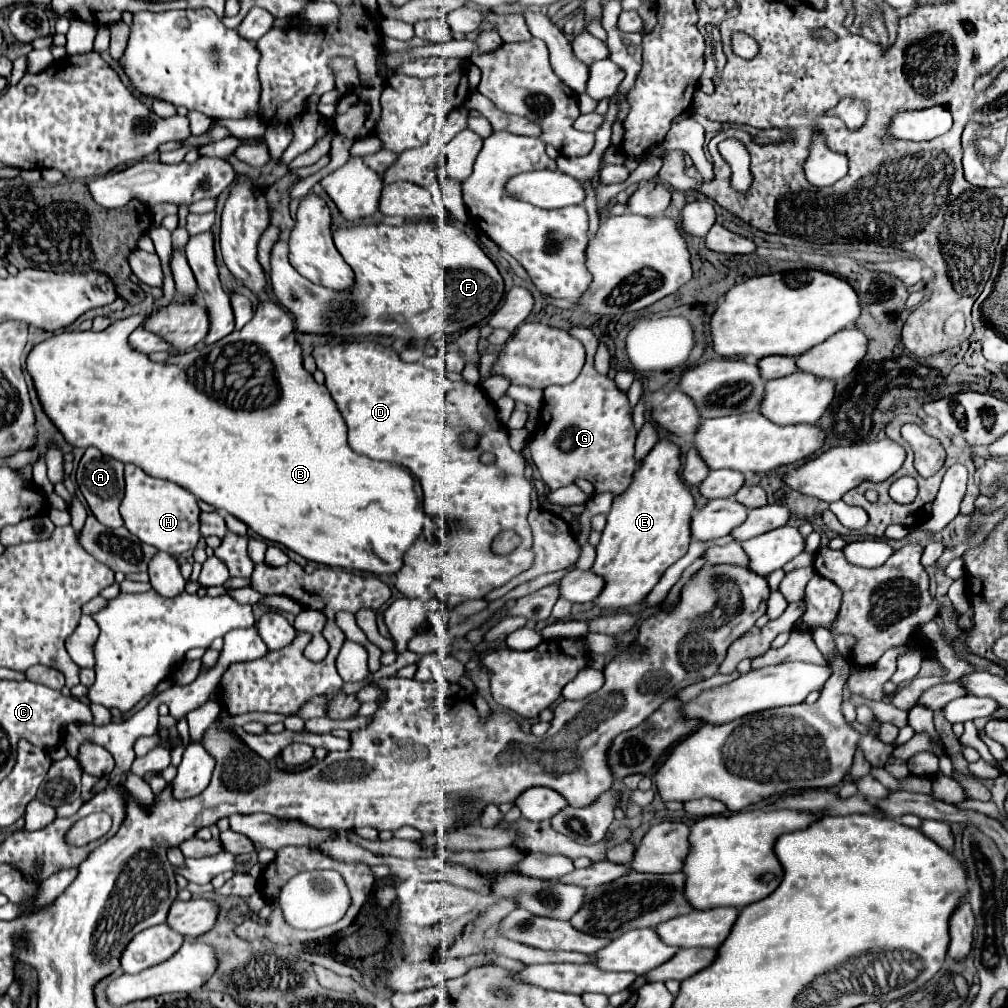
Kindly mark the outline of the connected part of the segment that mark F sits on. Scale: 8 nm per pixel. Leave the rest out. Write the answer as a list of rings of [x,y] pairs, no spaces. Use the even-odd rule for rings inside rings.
[[[411,221],[401,227],[393,225],[353,225],[337,229],[333,241],[357,275],[357,283],[349,293],[335,293],[305,281],[287,261],[287,243],[277,241],[271,251],[271,291],[277,301],[295,317],[295,325],[303,333],[325,333],[337,339],[351,335],[389,335],[393,339],[429,339],[435,333],[451,335],[485,321],[495,313],[503,295],[505,283],[495,263],[485,251],[461,229],[443,221]]]

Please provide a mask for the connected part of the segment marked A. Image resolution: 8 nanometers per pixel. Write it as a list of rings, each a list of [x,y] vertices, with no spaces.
[[[89,447],[79,461],[79,467],[77,467],[77,485],[83,493],[83,497],[87,499],[89,507],[93,509],[95,517],[103,525],[107,525],[107,527],[121,527],[123,525],[123,517],[119,513],[119,503],[123,499],[123,489],[125,489],[123,463],[121,461],[117,461],[109,455],[103,455],[95,447]]]

